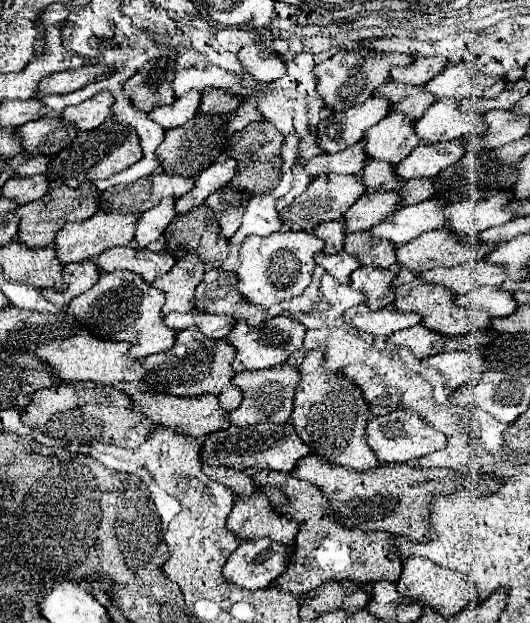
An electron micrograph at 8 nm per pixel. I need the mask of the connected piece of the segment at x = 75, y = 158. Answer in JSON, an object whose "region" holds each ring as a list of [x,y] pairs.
{"region":[[[106,122],[90,132],[80,132],[72,140],[72,144],[60,150],[60,154],[52,156],[46,168],[46,178],[50,182],[50,188],[60,188],[60,186],[80,188],[84,182],[94,184],[96,180],[104,180],[128,168],[130,164],[138,162],[140,156],[142,156],[142,148],[138,144],[136,132],[132,132],[132,128],[126,128],[124,124]]]}

